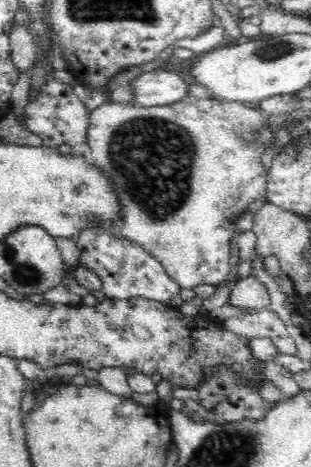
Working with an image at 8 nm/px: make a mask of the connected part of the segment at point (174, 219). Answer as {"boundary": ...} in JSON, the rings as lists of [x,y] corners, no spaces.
{"boundary":[[[193,96],[184,97],[174,104],[142,107],[132,106],[125,103],[105,103],[90,112],[90,124],[88,124],[87,144],[93,156],[93,164],[97,166],[111,180],[117,198],[120,198],[122,207],[122,220],[120,230],[125,240],[134,244],[140,244],[145,252],[152,254],[152,257],[162,265],[166,273],[180,286],[180,289],[194,289],[194,286],[202,284],[219,285],[223,281],[232,281],[230,274],[230,244],[233,238],[237,218],[252,204],[252,200],[260,200],[266,196],[266,184],[268,184],[268,171],[262,164],[262,154],[266,150],[266,143],[260,139],[250,139],[250,134],[256,134],[258,130],[267,124],[266,118],[262,118],[260,112],[246,108],[241,102],[220,102],[212,98],[196,98]]]}

